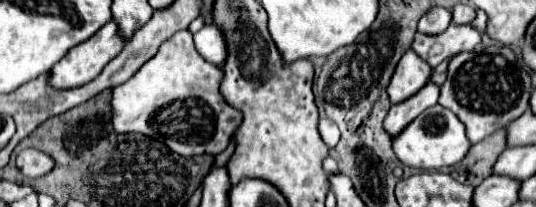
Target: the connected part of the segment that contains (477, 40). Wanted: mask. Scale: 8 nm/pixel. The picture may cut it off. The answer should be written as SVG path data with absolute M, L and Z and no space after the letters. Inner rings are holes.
M449 25L449 29L439 37L417 33L413 51L431 67L437 67L441 61L455 57L461 51L471 51L477 45L481 45L481 31L477 31L473 25Z

